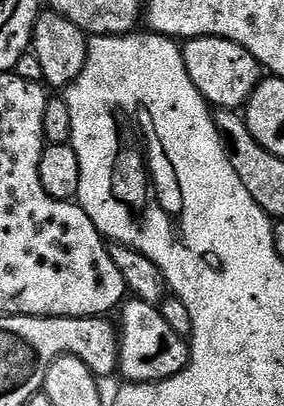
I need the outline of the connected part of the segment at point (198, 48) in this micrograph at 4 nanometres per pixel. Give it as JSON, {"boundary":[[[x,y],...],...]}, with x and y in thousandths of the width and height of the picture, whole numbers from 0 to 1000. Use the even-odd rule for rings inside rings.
{"boundary":[[[725,89],[662,96],[637,135],[687,217],[701,217],[722,249],[764,271],[845,273],[926,197],[926,165],[905,155],[898,138],[884,138],[870,118],[796,94]]]}

